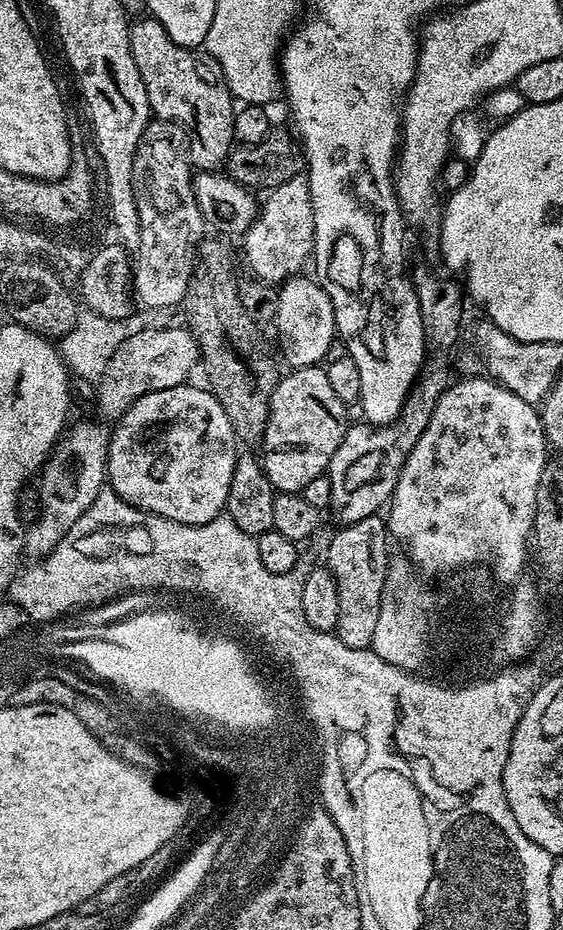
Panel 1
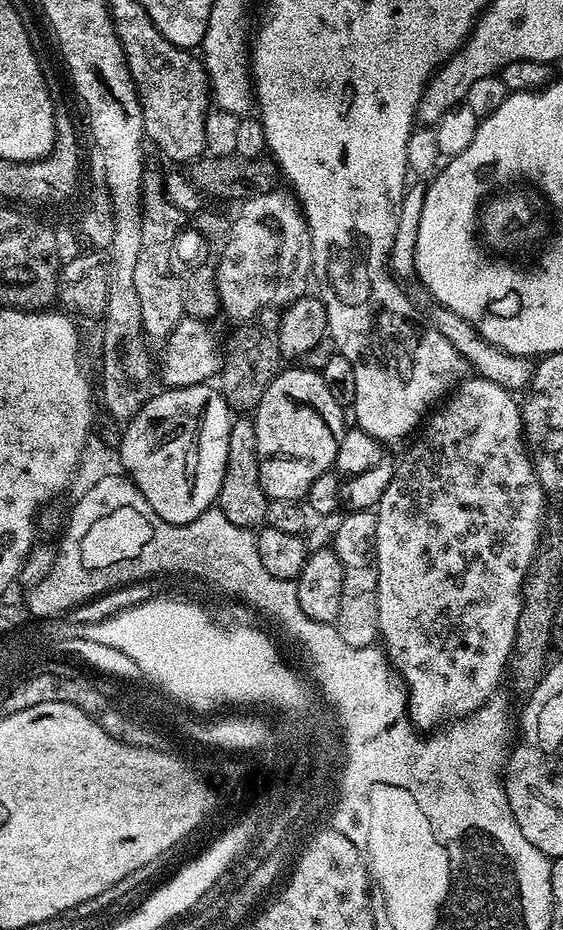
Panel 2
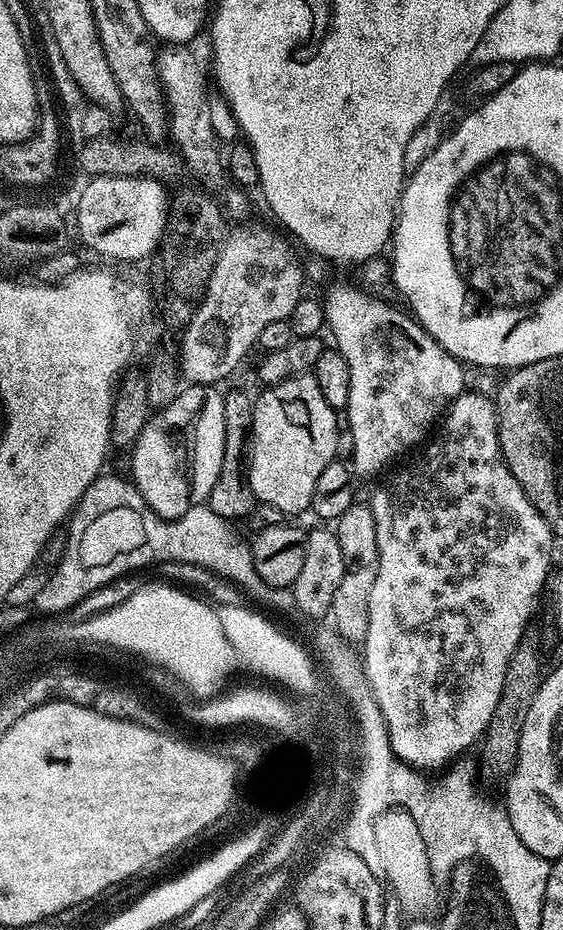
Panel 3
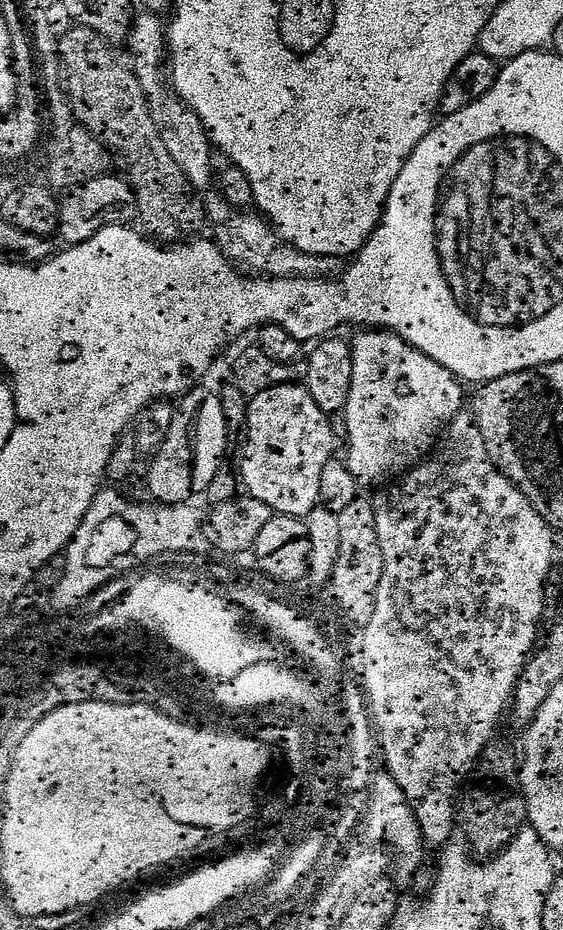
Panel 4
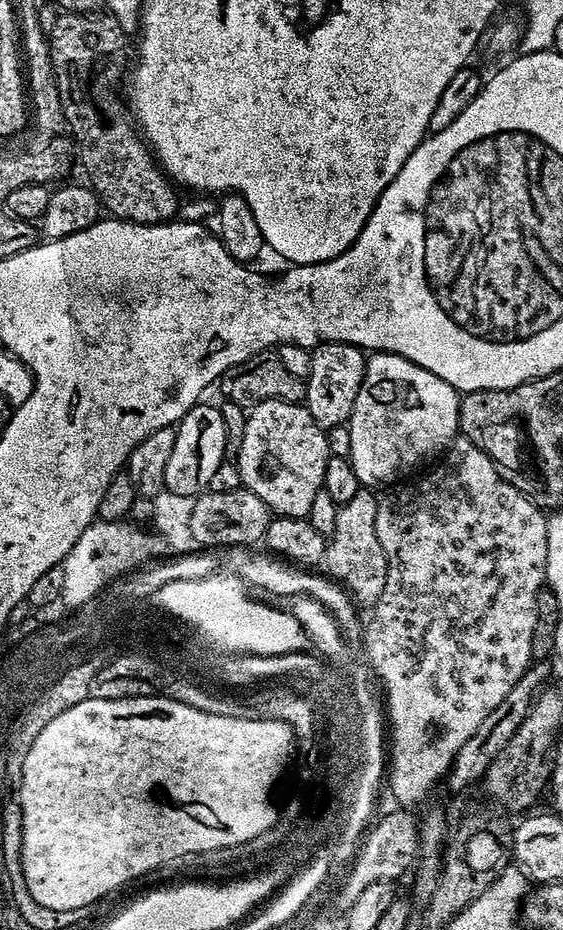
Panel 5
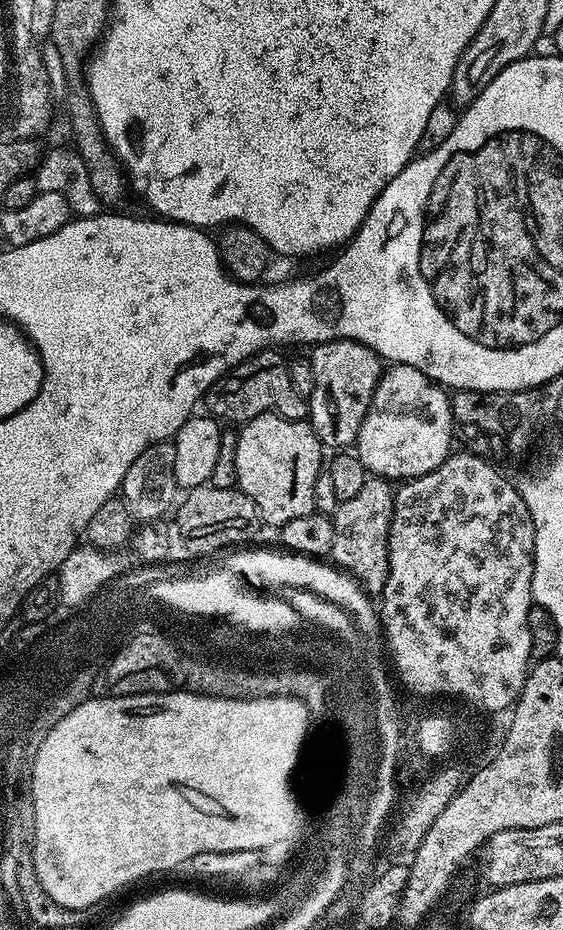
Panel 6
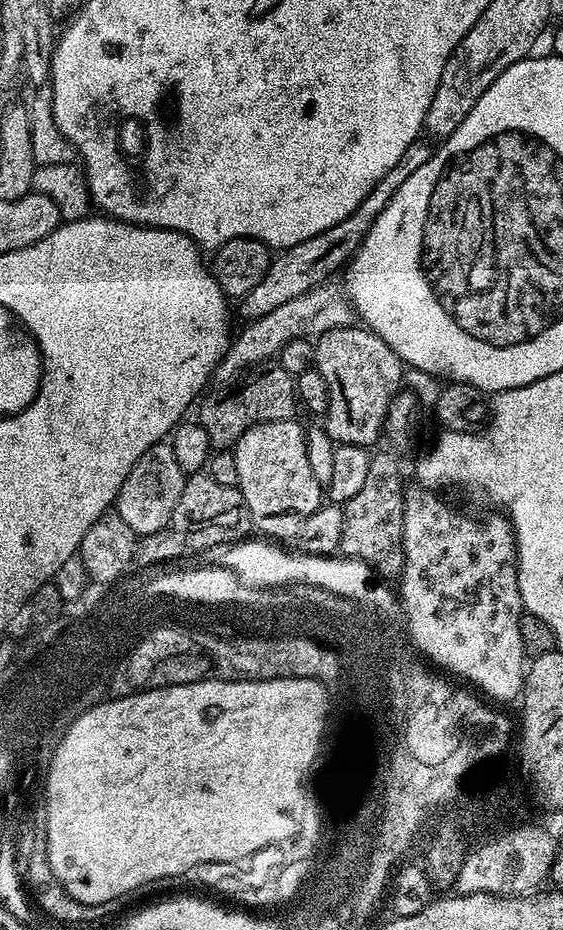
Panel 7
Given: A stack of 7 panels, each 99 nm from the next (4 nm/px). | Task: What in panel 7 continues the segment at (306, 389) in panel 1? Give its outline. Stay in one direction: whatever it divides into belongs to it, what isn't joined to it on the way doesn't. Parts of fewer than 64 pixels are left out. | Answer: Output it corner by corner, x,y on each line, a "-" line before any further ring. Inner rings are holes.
291,419
256,424
238,437
234,445
239,490
246,498
253,529
280,542
299,537
302,522
322,503
322,485
314,478
314,470
310,470
310,458
306,458
306,432
296,423

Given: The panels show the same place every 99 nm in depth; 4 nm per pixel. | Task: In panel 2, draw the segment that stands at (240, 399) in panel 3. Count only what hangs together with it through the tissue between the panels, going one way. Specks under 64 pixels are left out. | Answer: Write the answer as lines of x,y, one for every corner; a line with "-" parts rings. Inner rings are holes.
240,414
232,421
226,470
222,474
222,486
216,499
220,513
234,526
256,530
268,519
269,498
260,481
260,459
256,453
256,421
251,415

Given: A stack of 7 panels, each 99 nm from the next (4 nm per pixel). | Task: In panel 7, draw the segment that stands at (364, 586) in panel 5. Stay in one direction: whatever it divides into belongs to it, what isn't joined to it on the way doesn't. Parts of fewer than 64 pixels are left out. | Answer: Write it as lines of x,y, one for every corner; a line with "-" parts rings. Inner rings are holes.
375,452
370,455
370,471
362,482
362,491
354,494
350,502
343,505
344,509
344,533
340,543
340,552
345,557
353,560
361,560
368,565
377,577
395,581
404,572
404,527
402,526
402,514
404,513
404,472
400,469
400,460
392,452

